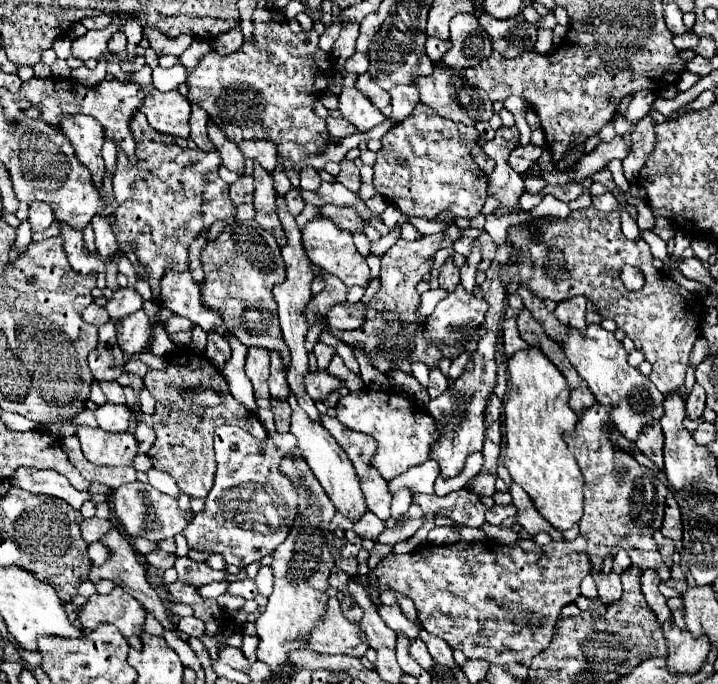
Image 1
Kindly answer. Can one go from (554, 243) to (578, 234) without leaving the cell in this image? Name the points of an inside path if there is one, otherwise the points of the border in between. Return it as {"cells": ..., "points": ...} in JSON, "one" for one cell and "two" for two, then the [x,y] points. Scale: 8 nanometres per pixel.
{"cells":"one","points":[[566,242]]}

